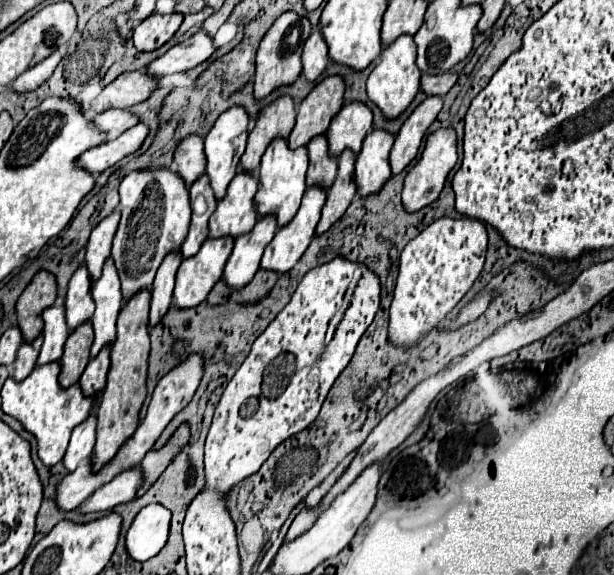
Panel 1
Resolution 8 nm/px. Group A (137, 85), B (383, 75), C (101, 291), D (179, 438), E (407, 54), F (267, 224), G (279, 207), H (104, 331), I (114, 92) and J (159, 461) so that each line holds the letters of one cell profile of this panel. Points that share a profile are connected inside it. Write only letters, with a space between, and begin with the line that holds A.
A I
B E
C H
D J
F
G

